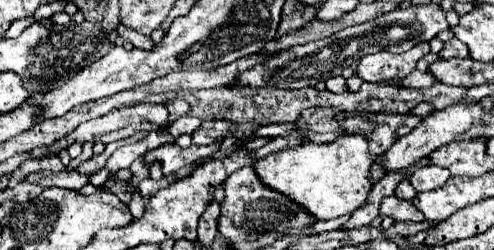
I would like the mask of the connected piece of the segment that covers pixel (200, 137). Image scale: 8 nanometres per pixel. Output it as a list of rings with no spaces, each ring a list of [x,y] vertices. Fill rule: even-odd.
[[[220,120],[202,122],[202,126],[192,134],[192,142],[196,142],[198,146],[220,142],[224,132],[228,132],[228,130],[234,132],[236,128],[238,128],[238,124],[232,124],[232,122],[220,122]]]

